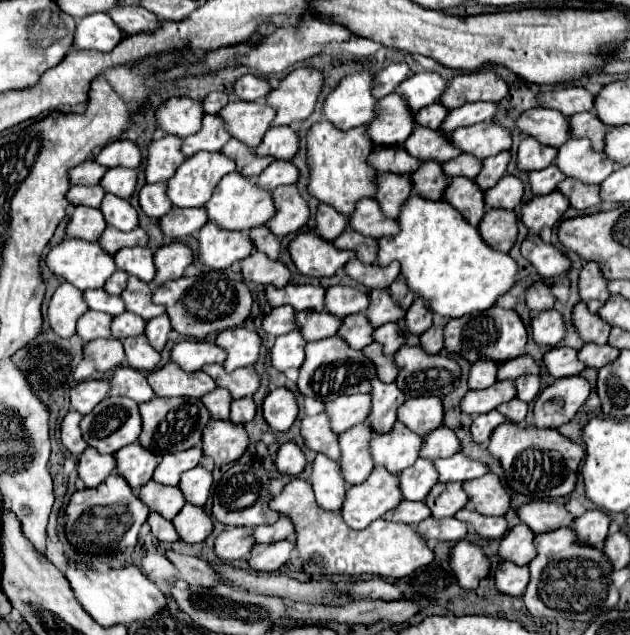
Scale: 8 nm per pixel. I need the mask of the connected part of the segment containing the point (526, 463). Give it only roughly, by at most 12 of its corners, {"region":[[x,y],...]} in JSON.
{"region":[[495,428],[489,452],[511,490],[557,498],[583,448],[551,428]]}

